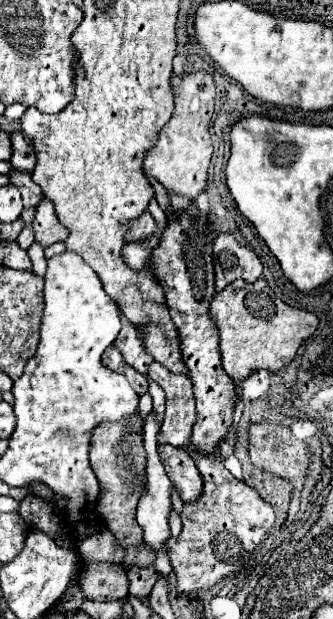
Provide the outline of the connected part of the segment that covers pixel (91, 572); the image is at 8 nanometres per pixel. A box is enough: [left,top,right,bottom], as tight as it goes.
[80,562,128,600]

